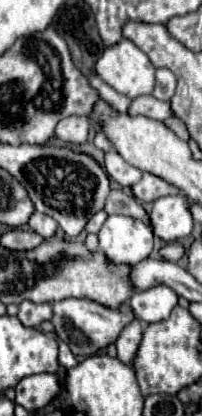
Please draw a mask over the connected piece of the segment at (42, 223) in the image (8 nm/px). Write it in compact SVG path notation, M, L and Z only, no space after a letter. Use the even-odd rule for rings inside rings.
M34 211L34 213L32 213L32 217L30 217L30 221L28 221L28 227L30 227L32 231L40 233L42 237L50 239L50 237L54 237L58 223L56 223L50 215L42 215L42 213Z

